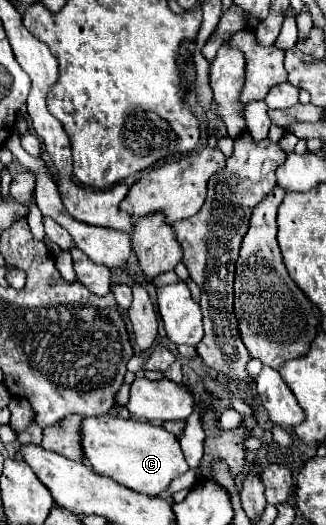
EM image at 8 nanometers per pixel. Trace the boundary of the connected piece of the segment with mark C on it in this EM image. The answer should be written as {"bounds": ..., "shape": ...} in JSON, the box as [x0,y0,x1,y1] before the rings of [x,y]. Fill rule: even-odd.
{"bounds":[82,415,190,495],"shape":[[[118,415],[84,419],[82,447],[86,453],[84,463],[88,467],[144,495],[160,495],[168,491],[172,479],[180,477],[190,469],[180,449],[180,441],[174,433],[168,433],[160,425],[136,419],[122,419]]]}

